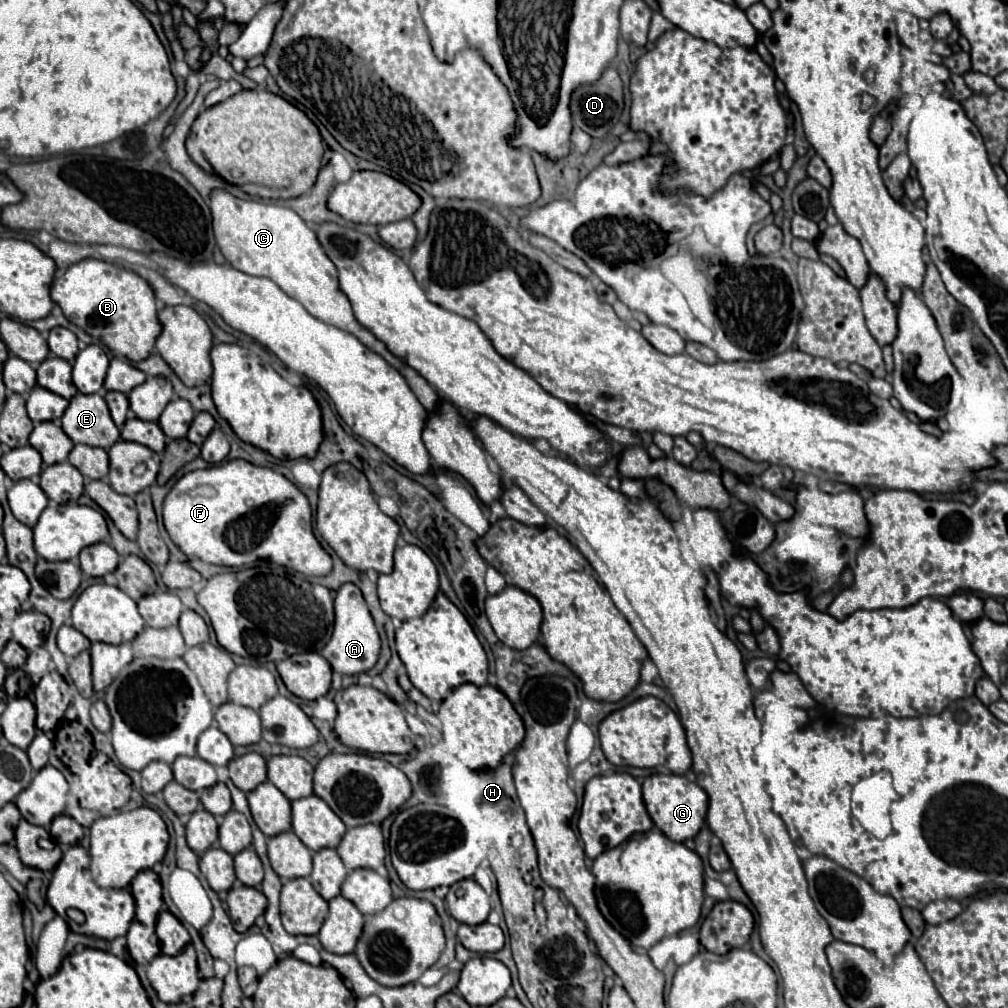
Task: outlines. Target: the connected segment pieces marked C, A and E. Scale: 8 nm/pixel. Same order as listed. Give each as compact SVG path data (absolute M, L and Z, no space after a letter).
M213 191L211 193L211 215L213 215L213 233L215 241L227 259L227 263L247 275L253 277L267 277L275 281L289 297L297 299L313 317L329 323L337 329L343 329L355 335L365 347L373 353L381 355L389 365L393 365L409 383L415 397L421 405L435 413L441 397L435 387L431 387L415 369L411 369L405 361L395 357L383 341L379 341L367 327L363 327L355 315L347 295L339 289L337 283L337 267L325 255L317 235L313 229L305 225L305 221L289 207L279 207L273 203L259 203L259 201L243 201L233 197L227 191Z
M345 583L337 595L335 595L335 625L333 625L333 635L321 655L331 663L333 671L341 675L361 675L367 673L369 669L375 667L381 651L381 641L379 633L375 629L373 617L367 609L367 603L359 591L357 585Z
M77 393L61 417L61 427L75 443L85 443L91 447L109 449L121 439L105 399L97 393Z

